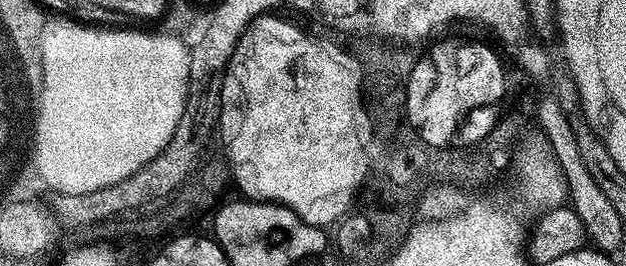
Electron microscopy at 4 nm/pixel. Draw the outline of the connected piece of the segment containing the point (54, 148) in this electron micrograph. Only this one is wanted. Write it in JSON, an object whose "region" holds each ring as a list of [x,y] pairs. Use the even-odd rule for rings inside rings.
{"region":[[[47,21],[46,92],[38,136],[38,162],[46,179],[74,194],[88,194],[102,183],[122,178],[143,160],[151,161],[172,138],[178,114],[183,114],[186,54],[171,39],[147,37],[141,29],[124,28],[121,34],[94,34],[94,26],[79,30],[81,21]]]}

